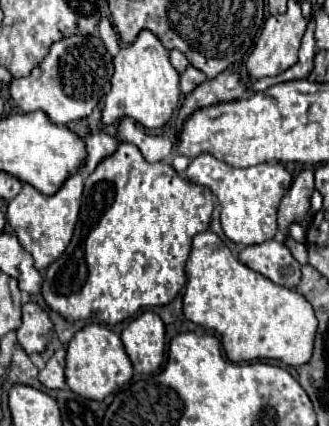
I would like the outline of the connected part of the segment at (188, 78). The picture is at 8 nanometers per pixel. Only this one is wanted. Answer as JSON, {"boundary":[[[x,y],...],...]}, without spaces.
{"boundary":[[[189,66],[183,74],[181,74],[181,92],[187,96],[187,94],[191,94],[201,82],[205,82],[207,78],[205,78],[205,74],[201,74],[197,68],[193,68],[193,66]]]}

